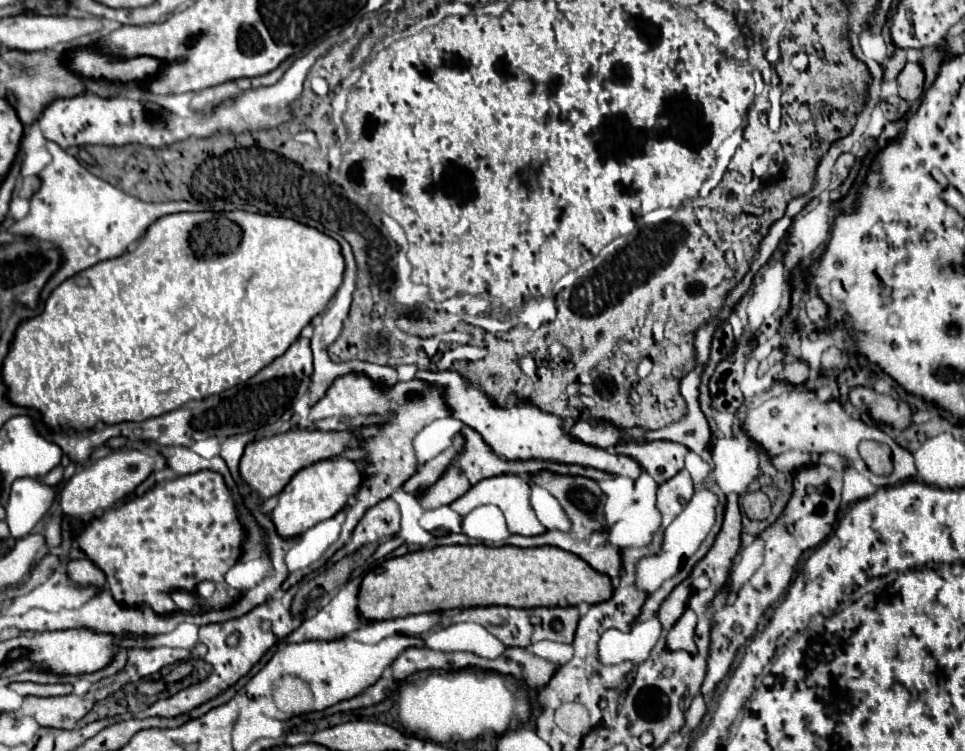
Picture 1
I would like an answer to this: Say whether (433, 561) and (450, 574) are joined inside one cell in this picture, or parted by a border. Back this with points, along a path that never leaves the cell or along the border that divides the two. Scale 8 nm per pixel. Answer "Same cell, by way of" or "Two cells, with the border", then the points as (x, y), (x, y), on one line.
Same cell, by way of (440, 573)

